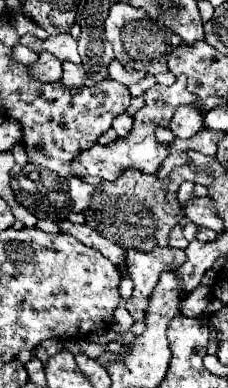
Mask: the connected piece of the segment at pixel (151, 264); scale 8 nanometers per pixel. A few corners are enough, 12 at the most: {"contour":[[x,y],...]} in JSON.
{"contour":[[159,247],[127,249],[127,271],[135,283],[127,311],[143,321],[147,297],[163,271],[187,261],[185,251]]}

